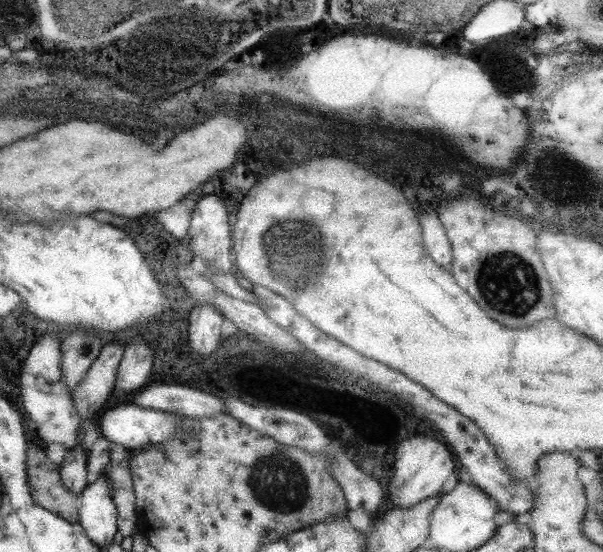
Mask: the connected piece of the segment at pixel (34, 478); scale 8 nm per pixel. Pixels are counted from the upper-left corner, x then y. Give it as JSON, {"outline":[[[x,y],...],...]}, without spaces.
{"outline":[[[32,442],[27,443],[26,464],[33,501],[69,523],[78,523],[80,517],[76,509],[77,497],[63,486],[59,471],[61,465],[52,463],[45,451]]]}

